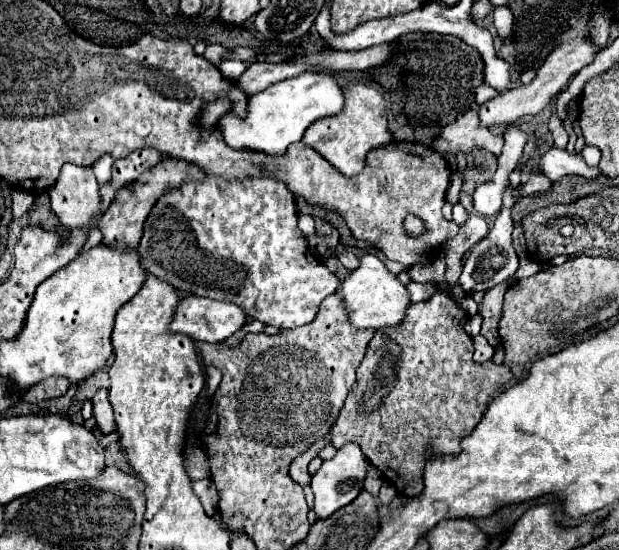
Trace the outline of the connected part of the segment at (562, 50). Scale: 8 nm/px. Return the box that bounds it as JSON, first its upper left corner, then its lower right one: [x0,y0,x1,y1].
[479,39,595,129]

